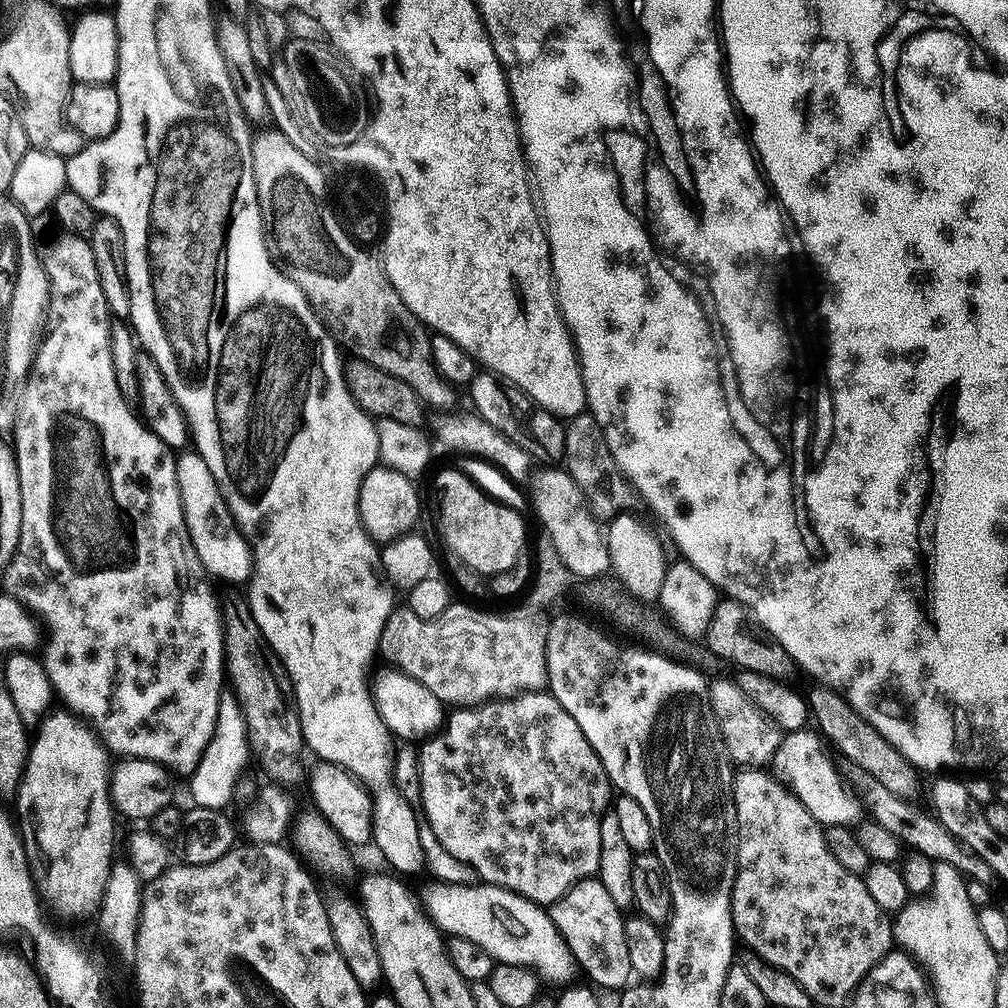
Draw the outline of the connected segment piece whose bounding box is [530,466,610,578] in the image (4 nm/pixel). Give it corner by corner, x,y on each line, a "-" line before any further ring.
548,466
548,476
531,476
536,480
536,500
530,504
531,511
536,512
537,518
540,519
539,527
549,532
554,540
554,546
564,548
560,554
561,560
573,577
603,577
610,568
605,529
592,517
593,509
585,498
583,490
577,486
576,479
563,467
558,467
560,466

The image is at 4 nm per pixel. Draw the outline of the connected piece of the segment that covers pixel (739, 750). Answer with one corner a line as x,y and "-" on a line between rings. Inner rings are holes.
716,678
708,685
708,697
724,740
724,751
737,765
748,770
771,765
774,750
778,750
782,729
767,716
754,702
742,694
735,679
-
737,760
737,761
736,761

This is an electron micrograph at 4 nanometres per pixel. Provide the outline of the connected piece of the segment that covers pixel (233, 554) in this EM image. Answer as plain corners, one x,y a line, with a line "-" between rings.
184,450
176,456
176,477
186,526
199,567
204,567
220,580
229,580
232,584
240,584
244,580
245,583
252,574
252,549
236,525
214,474
210,474
210,466
206,466
199,452

